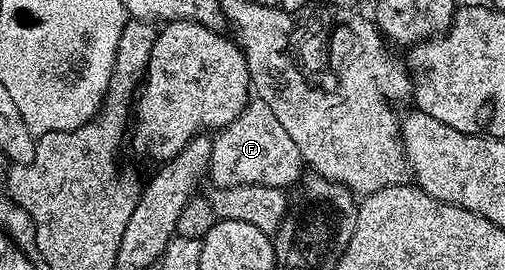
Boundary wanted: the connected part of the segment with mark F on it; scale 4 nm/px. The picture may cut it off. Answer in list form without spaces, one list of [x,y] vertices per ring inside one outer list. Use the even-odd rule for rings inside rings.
[[[254,98],[234,123],[228,123],[216,132],[207,175],[217,182],[214,184],[218,188],[257,185],[289,189],[297,178],[302,178],[301,171],[303,164],[295,141],[291,141],[291,136],[284,131],[283,125],[279,125],[275,113],[267,109],[265,102]]]

